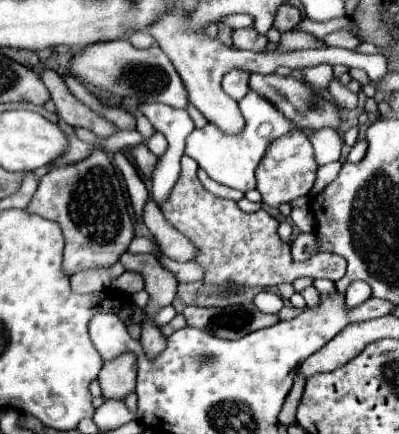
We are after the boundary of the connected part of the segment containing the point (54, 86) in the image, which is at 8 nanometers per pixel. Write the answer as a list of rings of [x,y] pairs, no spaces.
[[[44,70],[40,78],[42,78],[44,86],[48,88],[48,92],[56,104],[56,114],[60,118],[64,118],[70,126],[86,128],[100,138],[108,138],[108,136],[118,132],[118,128],[114,124],[100,118],[96,112],[92,112],[88,106],[84,106],[80,100],[76,100],[70,94],[70,90],[66,88],[64,80],[54,70]]]

